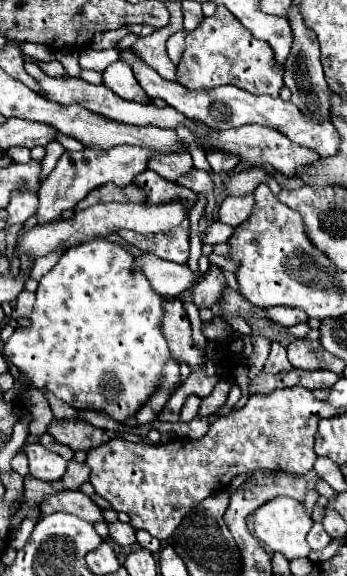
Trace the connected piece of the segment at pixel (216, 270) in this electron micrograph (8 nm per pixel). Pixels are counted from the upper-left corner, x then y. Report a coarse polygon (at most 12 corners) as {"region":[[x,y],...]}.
{"region":[[210,265],[194,285],[196,307],[210,307],[226,289],[222,267]]}

